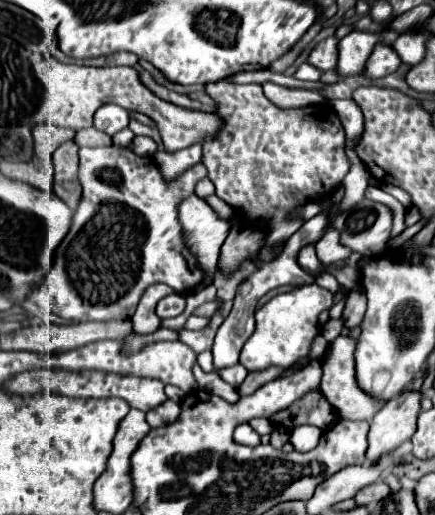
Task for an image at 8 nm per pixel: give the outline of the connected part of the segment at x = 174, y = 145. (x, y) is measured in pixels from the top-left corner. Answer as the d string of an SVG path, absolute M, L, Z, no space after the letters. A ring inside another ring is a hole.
M115 53L99 55L99 57L83 57L83 59L69 57L76 65L59 63L59 61L37 63L37 71L45 71L45 79L41 79L41 87L45 87L45 99L41 99L41 119L57 127L69 127L69 129L79 131L85 127L93 127L93 113L101 105L115 103L127 111L139 111L151 117L169 153L185 149L193 143L203 143L203 137L217 133L217 129L221 127L221 119L215 113L185 111L181 107L173 107L173 103L167 103L155 97L139 81L139 75L133 67L110 67L113 66L111 63L113 55ZM83 65L93 67L83 67Z

